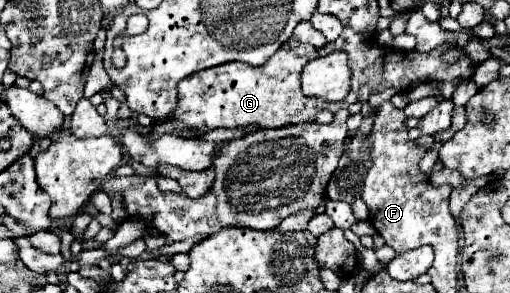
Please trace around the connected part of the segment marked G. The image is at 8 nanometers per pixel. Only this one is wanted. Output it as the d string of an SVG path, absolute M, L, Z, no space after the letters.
M300 44L296 48L280 46L272 58L262 66L246 66L244 62L218 64L208 70L200 70L180 80L178 84L178 106L172 112L174 118L182 120L184 126L206 132L216 128L235 129L256 126L258 128L282 128L288 124L312 122L318 112L330 110L338 112L346 108L346 102L328 104L316 102L314 98L304 98L300 90L300 70L302 66L316 58L320 48Z

